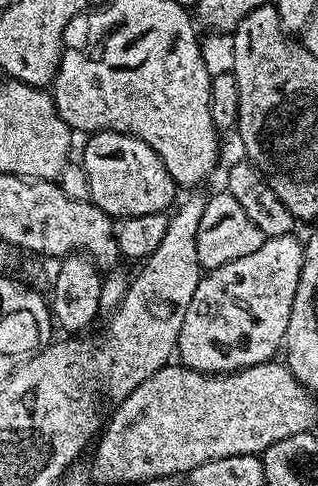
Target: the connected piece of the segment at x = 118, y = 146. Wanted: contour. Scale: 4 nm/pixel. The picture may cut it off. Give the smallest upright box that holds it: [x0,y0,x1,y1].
[79,130,179,220]

